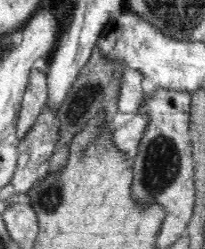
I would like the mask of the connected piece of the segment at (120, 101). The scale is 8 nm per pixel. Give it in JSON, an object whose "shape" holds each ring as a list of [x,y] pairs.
{"shape":[[[126,68],[120,72],[117,79],[117,100],[118,110],[125,113],[142,112],[140,106],[149,91],[149,82],[140,71]]]}

